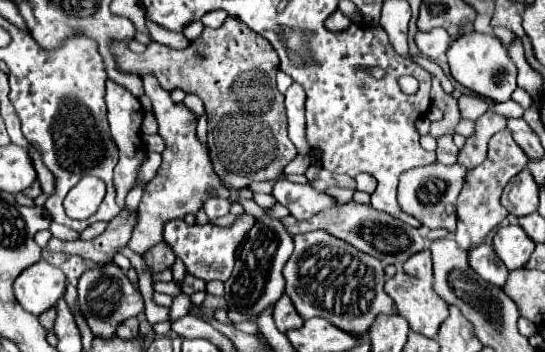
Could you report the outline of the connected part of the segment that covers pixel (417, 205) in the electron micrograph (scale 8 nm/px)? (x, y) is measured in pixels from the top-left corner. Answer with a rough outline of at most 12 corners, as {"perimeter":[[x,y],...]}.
{"perimeter":[[431,163],[401,175],[399,205],[455,233],[465,167]]}

